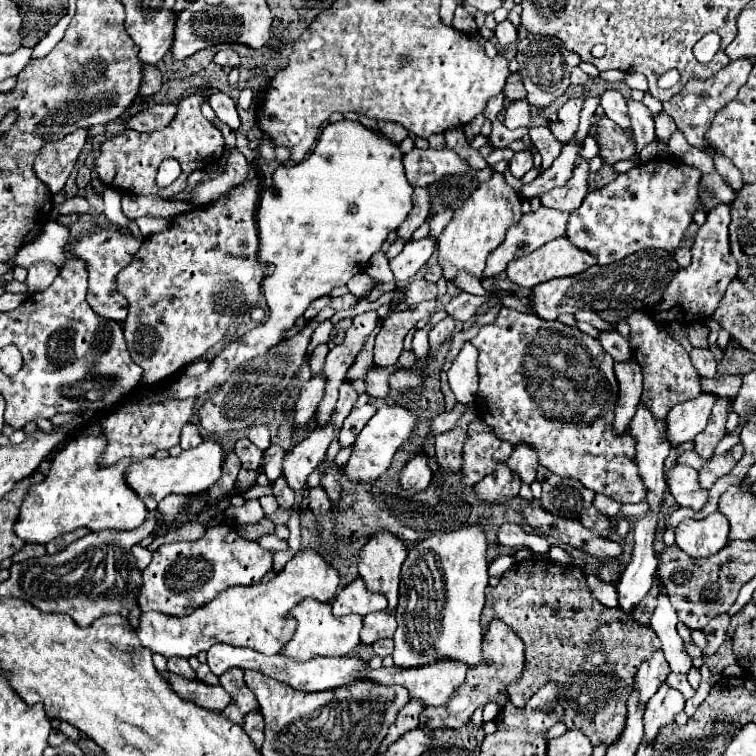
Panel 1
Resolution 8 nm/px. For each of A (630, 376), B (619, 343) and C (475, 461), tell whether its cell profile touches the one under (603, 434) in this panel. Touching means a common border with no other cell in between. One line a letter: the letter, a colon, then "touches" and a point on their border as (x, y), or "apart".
A: touches (616, 402)
B: touches (605, 351)
C: touches (493, 431)

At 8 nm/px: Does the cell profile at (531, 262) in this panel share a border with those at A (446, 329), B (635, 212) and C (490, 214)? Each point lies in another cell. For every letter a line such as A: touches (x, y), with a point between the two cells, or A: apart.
A: apart
B: touches (581, 248)
C: apart

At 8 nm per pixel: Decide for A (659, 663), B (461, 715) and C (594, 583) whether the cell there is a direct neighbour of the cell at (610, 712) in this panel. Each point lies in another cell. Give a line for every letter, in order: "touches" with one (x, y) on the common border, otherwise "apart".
A: touches (639, 667)
B: touches (520, 639)
C: touches (597, 599)

